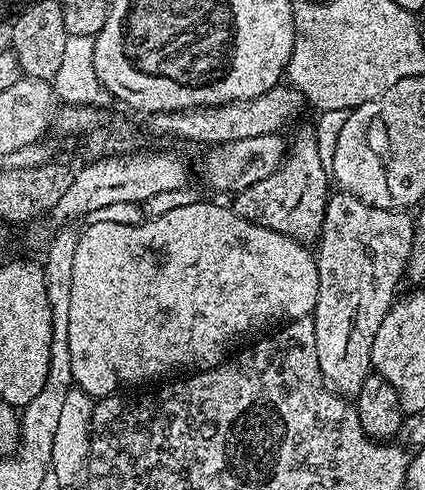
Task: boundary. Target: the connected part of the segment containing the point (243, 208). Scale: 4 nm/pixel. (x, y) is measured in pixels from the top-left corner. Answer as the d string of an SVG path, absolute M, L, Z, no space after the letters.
M305 126L293 138L289 159L266 178L250 181L247 188L236 191L232 195L231 209L251 224L274 230L302 244L313 244L321 237L330 193L330 171L326 163L325 166L321 163L321 150L317 147L312 128Z

